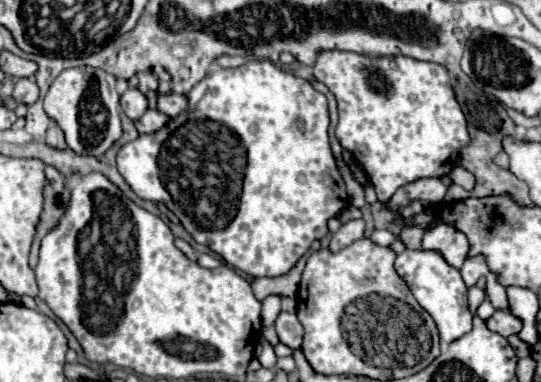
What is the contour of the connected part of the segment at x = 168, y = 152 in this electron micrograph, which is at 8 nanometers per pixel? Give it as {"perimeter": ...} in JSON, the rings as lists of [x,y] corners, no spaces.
{"perimeter":[[[252,60],[250,64],[238,66],[238,68],[220,68],[210,72],[202,82],[198,82],[190,94],[188,94],[188,112],[182,112],[178,118],[172,118],[166,128],[152,136],[138,136],[134,142],[128,142],[126,146],[120,148],[116,162],[118,162],[118,172],[122,178],[130,184],[132,192],[144,200],[164,204],[168,210],[172,210],[182,226],[192,234],[192,238],[198,244],[206,244],[212,252],[222,256],[222,260],[252,278],[264,278],[264,276],[282,276],[288,274],[294,264],[310,250],[314,240],[322,240],[328,234],[328,220],[336,218],[342,208],[348,206],[348,194],[344,180],[338,172],[334,154],[330,150],[330,140],[328,140],[328,128],[330,128],[330,112],[328,112],[328,100],[324,94],[320,94],[308,80],[284,72],[272,62],[258,62]]]}

